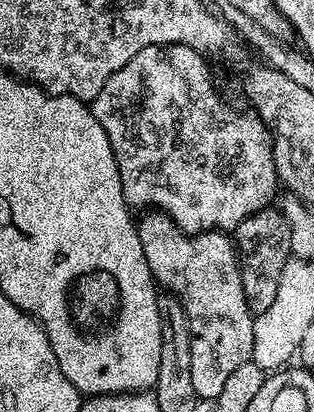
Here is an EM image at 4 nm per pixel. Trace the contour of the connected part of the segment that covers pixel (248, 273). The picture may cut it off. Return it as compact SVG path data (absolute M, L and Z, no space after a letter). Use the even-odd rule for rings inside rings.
M267 208L248 216L248 220L233 230L232 241L238 252L240 276L250 313L257 316L268 312L268 307L276 300L276 292L280 292L280 276L284 276L284 268L292 258L290 229L281 209Z

